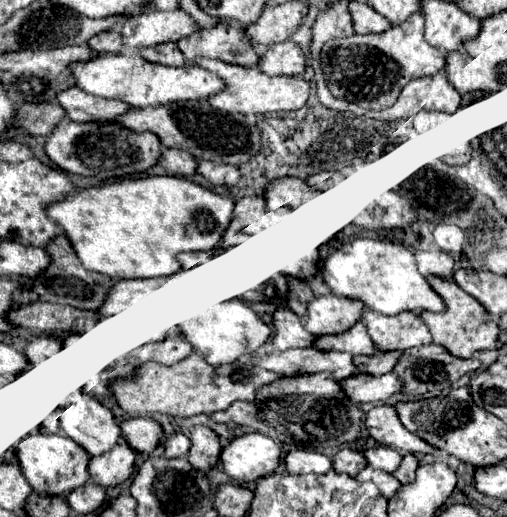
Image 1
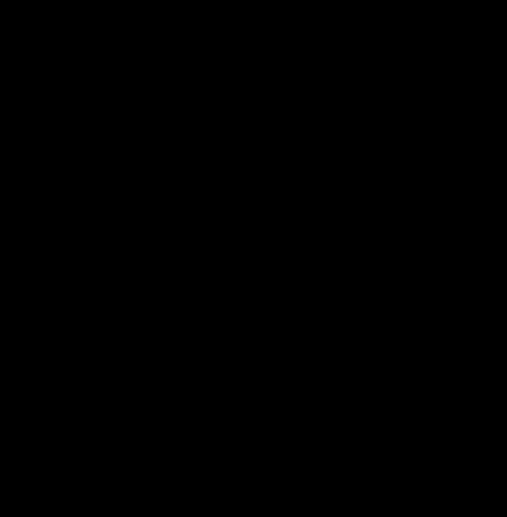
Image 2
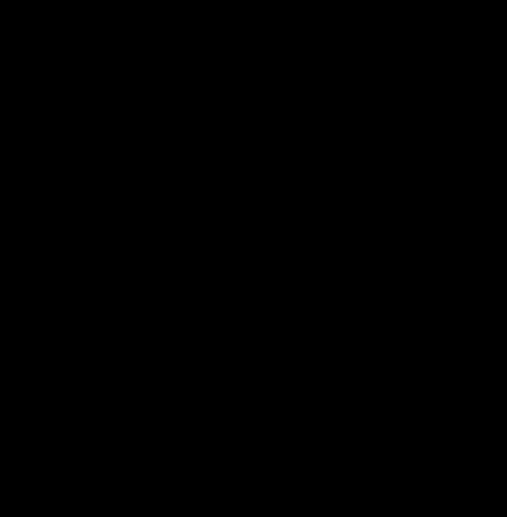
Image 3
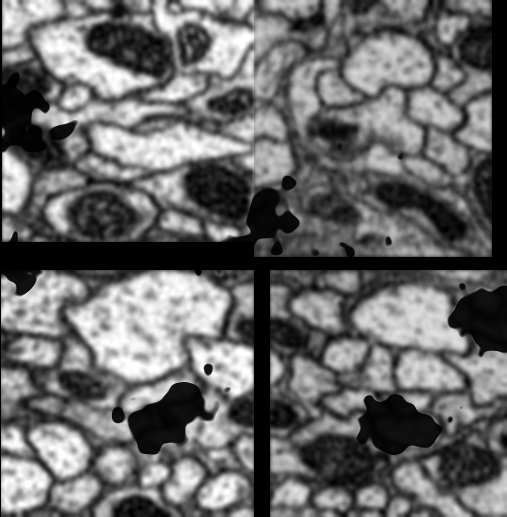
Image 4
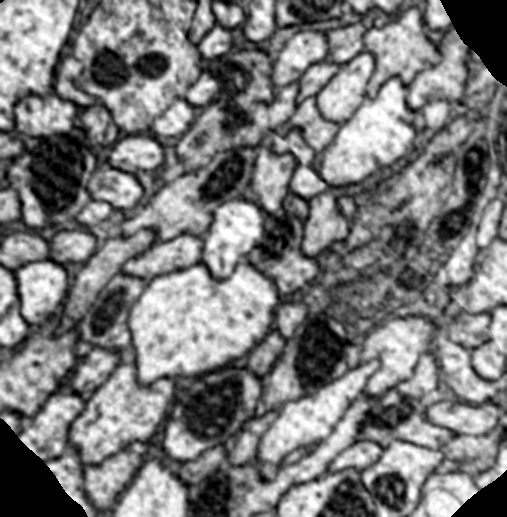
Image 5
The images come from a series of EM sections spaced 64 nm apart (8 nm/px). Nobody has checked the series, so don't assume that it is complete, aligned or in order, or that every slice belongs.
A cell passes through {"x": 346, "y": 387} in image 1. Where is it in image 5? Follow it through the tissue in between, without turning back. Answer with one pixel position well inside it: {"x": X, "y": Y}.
{"x": 305, "y": 48}

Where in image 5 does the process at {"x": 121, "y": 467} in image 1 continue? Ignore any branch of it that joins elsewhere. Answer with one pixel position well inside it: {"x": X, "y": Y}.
{"x": 17, "y": 248}

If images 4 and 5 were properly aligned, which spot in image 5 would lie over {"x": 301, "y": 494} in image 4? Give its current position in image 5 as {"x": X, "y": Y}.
{"x": 188, "y": 106}

